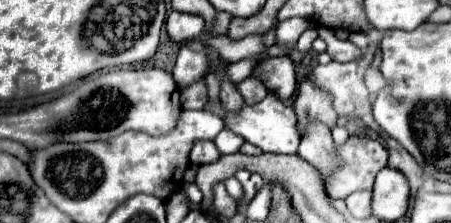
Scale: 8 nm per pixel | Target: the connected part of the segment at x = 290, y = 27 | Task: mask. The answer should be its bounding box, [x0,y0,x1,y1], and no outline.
[276,16,310,54]

